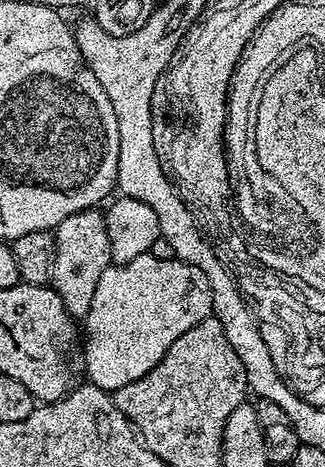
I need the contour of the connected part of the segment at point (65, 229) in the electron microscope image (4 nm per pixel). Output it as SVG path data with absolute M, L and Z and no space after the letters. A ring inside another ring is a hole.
M93 209L79 211L66 221L62 221L54 229L56 252L52 258L52 278L50 285L62 297L62 305L66 305L68 314L73 320L80 321L87 316L94 301L94 291L103 271L112 263L110 239L106 237L104 211Z

